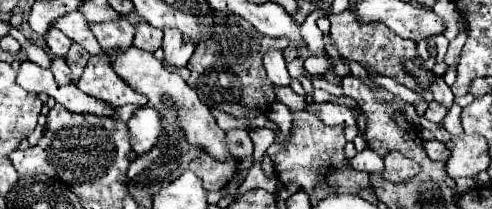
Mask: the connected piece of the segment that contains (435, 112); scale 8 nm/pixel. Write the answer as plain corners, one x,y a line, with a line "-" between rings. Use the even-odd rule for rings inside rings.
430,101
424,117
426,117
428,121
432,121
432,123
440,123
446,113
448,113
448,109
446,109
444,105
440,105
440,103
436,103
436,101

